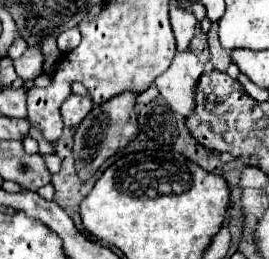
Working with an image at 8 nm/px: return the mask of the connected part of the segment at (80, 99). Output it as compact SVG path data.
M70 95L62 103L62 119L64 119L64 125L68 125L68 127L80 125L82 119L90 113L92 107L94 107L94 103L92 103L92 99L88 95Z

